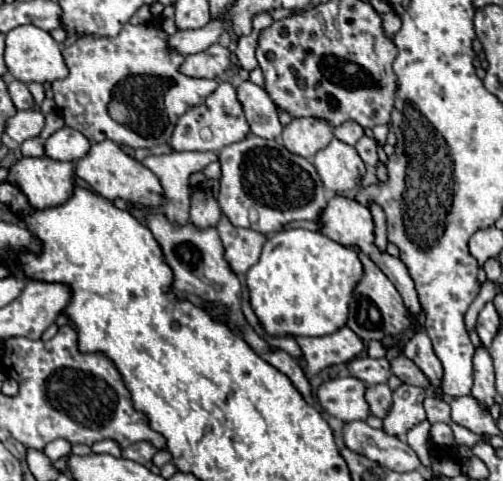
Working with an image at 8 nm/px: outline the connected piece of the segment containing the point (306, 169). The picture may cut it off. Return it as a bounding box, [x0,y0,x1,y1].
[218,136,326,234]

